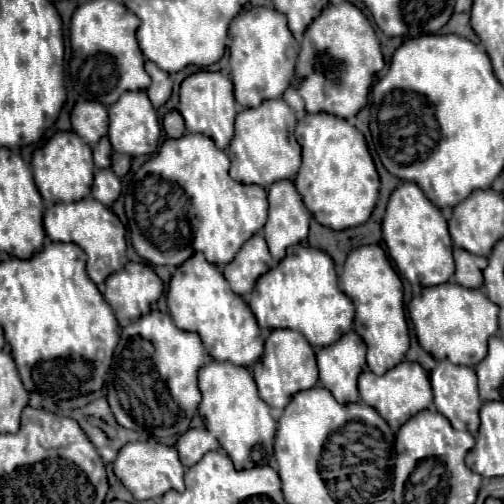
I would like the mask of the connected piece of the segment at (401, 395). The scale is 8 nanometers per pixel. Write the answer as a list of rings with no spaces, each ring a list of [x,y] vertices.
[[[411,361],[399,363],[397,367],[389,369],[385,375],[363,371],[359,375],[359,395],[361,395],[361,401],[373,407],[389,423],[389,427],[395,433],[411,415],[433,407],[433,391],[429,383],[429,373],[419,363],[411,363]]]

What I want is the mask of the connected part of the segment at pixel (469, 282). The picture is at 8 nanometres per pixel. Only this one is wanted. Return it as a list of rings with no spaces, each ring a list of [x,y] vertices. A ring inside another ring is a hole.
[[[459,247],[453,249],[455,257],[455,281],[463,287],[481,287],[483,285],[483,271],[479,265],[485,265],[483,257],[471,255]]]

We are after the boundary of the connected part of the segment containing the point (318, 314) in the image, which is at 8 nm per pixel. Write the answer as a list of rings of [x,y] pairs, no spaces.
[[[305,243],[291,247],[275,269],[259,277],[255,291],[251,293],[249,307],[261,329],[297,329],[313,347],[335,343],[335,339],[353,329],[355,317],[351,299],[347,299],[339,289],[331,257]]]

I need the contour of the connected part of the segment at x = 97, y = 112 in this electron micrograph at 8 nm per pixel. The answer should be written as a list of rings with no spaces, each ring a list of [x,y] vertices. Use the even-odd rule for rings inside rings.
[[[79,101],[71,111],[71,125],[73,125],[73,131],[83,141],[87,141],[89,145],[95,145],[107,133],[107,127],[109,127],[107,109],[101,103]]]

